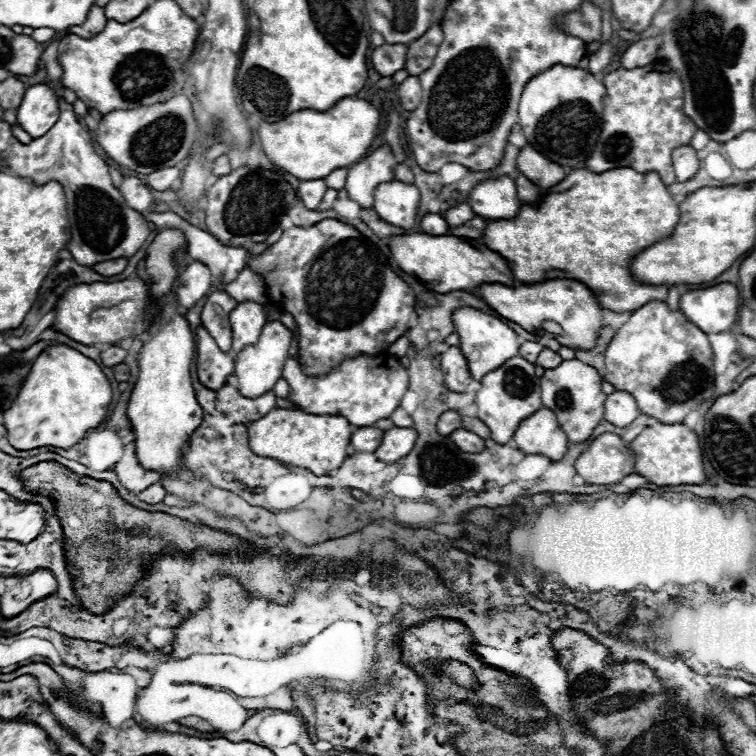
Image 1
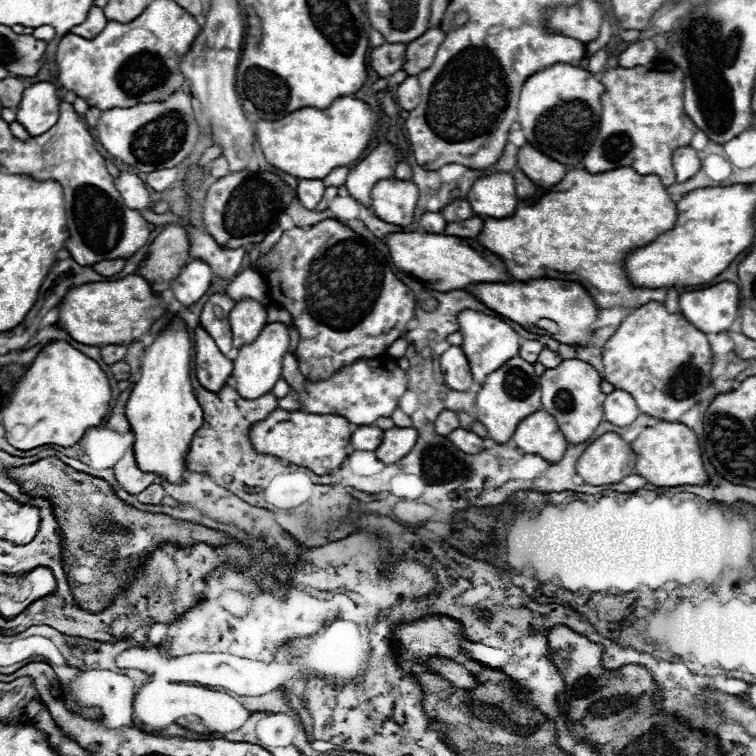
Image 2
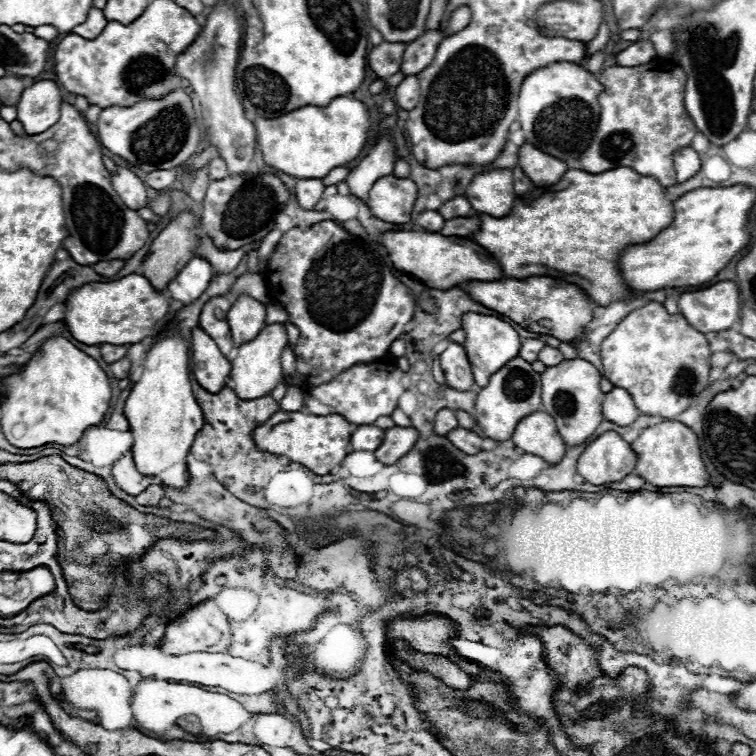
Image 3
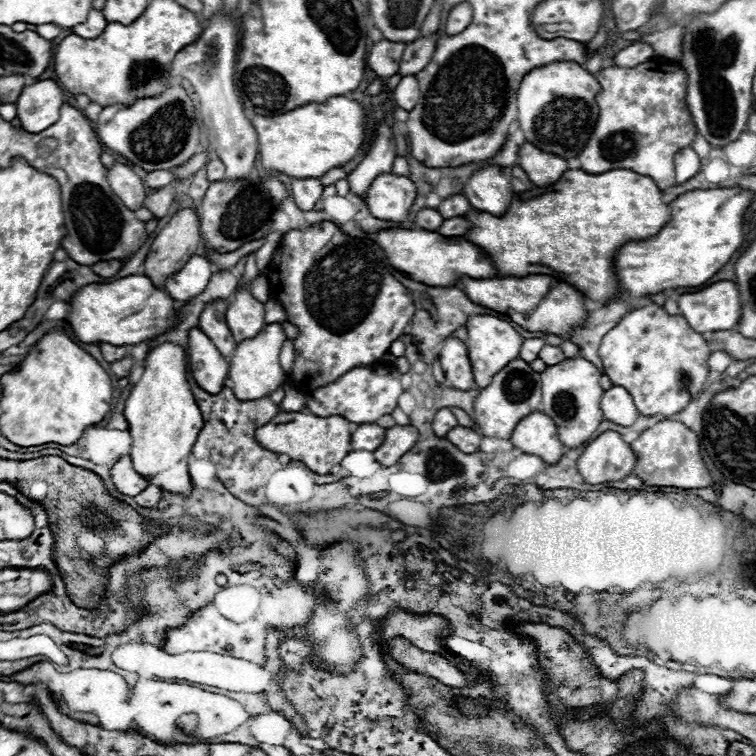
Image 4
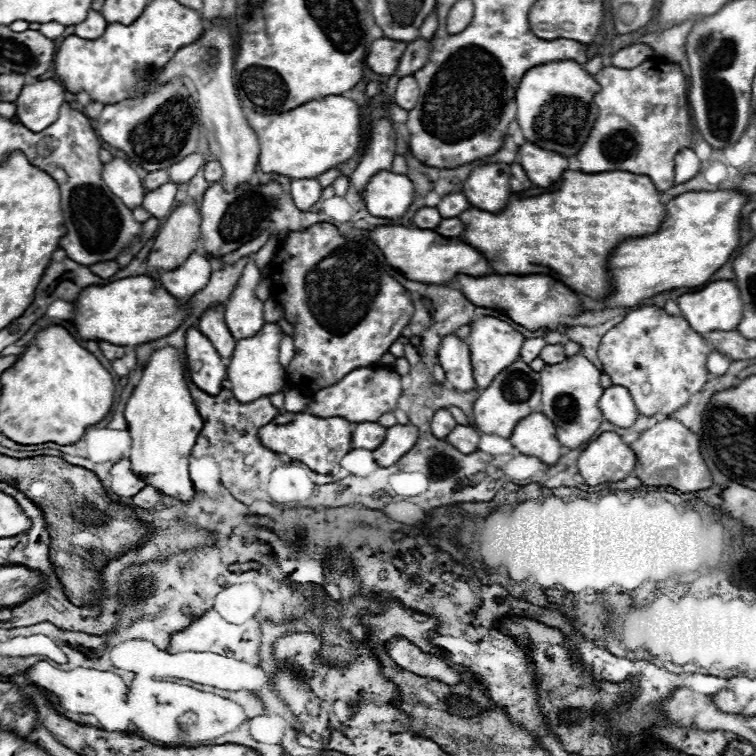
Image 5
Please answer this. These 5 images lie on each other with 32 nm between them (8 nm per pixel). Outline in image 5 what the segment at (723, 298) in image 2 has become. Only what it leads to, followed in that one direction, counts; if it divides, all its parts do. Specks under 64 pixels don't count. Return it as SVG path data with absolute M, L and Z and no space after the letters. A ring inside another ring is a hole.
M716 280L694 294L682 294L678 306L688 324L704 334L714 330L734 330L742 318L742 300L732 280Z

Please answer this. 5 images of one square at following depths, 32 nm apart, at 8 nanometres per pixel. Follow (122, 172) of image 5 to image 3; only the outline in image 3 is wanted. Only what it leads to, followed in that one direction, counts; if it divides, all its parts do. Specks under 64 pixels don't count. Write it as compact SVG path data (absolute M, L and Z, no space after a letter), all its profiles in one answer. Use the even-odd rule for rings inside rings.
M116 166L116 172L110 174L110 182L112 182L112 188L116 190L116 194L124 200L124 204L128 208L140 210L146 206L146 202L148 202L146 186L132 170Z

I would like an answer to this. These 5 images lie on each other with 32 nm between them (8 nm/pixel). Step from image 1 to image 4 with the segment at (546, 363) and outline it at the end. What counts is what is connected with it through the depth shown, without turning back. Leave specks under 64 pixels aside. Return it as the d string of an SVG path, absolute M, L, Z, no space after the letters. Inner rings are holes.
M544 346L540 350L538 358L544 360L548 366L554 366L554 364L560 364L562 360L566 360L566 356L564 356L564 352L562 352L560 346Z

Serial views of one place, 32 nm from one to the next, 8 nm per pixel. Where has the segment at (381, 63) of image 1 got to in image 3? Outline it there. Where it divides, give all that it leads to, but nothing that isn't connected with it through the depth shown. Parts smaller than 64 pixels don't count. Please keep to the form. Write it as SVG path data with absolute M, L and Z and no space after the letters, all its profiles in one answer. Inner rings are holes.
M382 42L382 44L374 46L368 54L370 68L380 78L390 78L392 74L396 74L400 70L404 48L406 48L406 44L402 44L402 42Z

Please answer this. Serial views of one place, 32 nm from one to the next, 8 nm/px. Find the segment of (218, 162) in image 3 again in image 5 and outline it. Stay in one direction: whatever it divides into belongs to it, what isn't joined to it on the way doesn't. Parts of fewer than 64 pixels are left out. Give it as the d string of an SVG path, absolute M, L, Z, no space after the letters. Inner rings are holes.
M210 160L210 162L204 164L204 178L208 182L218 182L220 174L222 174L222 166L216 160Z

